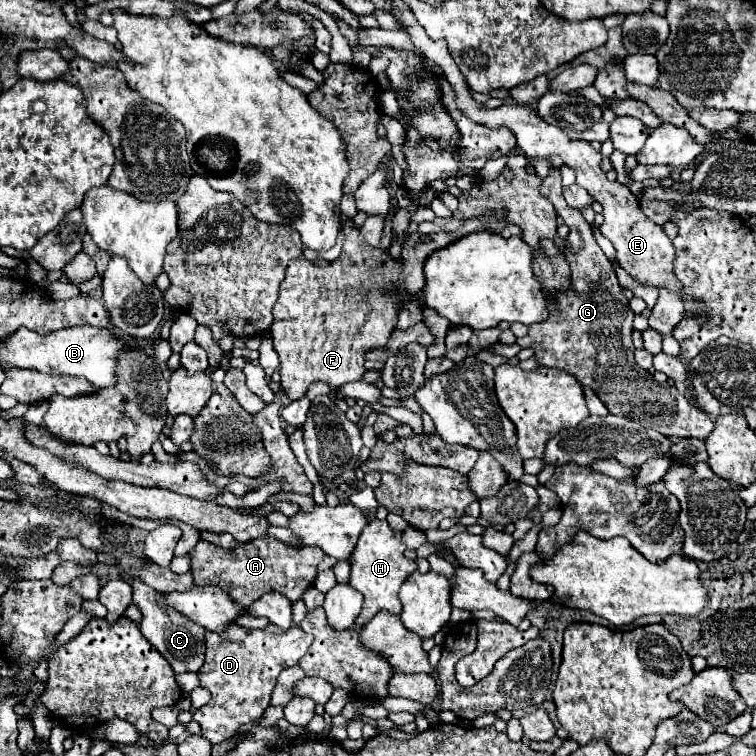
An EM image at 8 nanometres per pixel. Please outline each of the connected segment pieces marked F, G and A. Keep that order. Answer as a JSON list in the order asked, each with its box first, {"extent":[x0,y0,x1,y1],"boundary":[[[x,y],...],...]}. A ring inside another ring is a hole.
[{"extent":[271,210,507,400],"boundary":[[[491,210],[483,216],[469,218],[463,222],[463,226],[455,232],[437,232],[429,236],[411,236],[402,248],[401,257],[393,258],[389,254],[383,254],[379,248],[371,248],[369,244],[361,242],[359,230],[353,228],[353,222],[343,216],[343,228],[345,228],[345,246],[341,256],[331,262],[329,268],[315,268],[309,262],[291,262],[285,280],[279,286],[279,298],[273,306],[273,324],[271,324],[271,334],[273,334],[273,344],[281,360],[281,388],[289,396],[289,400],[301,400],[307,394],[309,384],[313,382],[325,382],[331,388],[339,388],[347,382],[353,380],[363,380],[365,374],[365,354],[375,348],[383,348],[391,336],[391,332],[397,326],[397,316],[401,308],[405,306],[407,298],[421,292],[425,286],[425,274],[423,274],[423,264],[429,254],[435,250],[441,250],[449,246],[451,242],[471,234],[471,232],[491,232],[491,234],[503,234],[507,222],[507,210]]]},{"extent":[517,170,715,440],"boundary":[[[553,170],[543,180],[539,190],[555,206],[563,222],[571,228],[567,236],[567,262],[571,266],[573,290],[569,290],[569,294],[557,294],[557,306],[549,304],[549,318],[529,326],[529,334],[525,338],[517,338],[517,344],[521,348],[533,348],[541,366],[567,370],[583,386],[595,390],[611,414],[637,420],[645,428],[653,428],[663,436],[693,436],[705,440],[715,428],[711,416],[689,404],[677,388],[655,382],[649,372],[635,364],[635,348],[631,342],[631,322],[635,314],[629,308],[629,300],[625,298],[611,260],[595,242],[591,224],[579,210],[565,202],[561,194],[559,170]]]},{"extent":[191,536,323,606],"boundary":[[[271,536],[239,544],[233,552],[199,540],[195,550],[191,552],[191,574],[197,586],[221,586],[231,598],[235,598],[243,606],[251,606],[267,592],[281,592],[291,602],[297,602],[303,598],[305,590],[313,586],[317,576],[317,564],[321,558],[323,550],[317,546],[293,550]]]}]

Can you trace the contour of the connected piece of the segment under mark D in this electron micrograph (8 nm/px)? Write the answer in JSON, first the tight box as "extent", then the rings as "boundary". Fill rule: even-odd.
{"extent":[193,624,313,744],"boundary":[[[269,624],[263,630],[251,630],[243,626],[229,626],[225,634],[207,632],[205,664],[199,670],[199,686],[209,690],[211,700],[203,708],[193,712],[193,720],[201,724],[201,734],[211,744],[221,744],[237,734],[239,726],[249,724],[263,716],[269,708],[271,692],[279,674],[285,668],[295,666],[309,650],[313,636],[301,628],[279,628]]]}

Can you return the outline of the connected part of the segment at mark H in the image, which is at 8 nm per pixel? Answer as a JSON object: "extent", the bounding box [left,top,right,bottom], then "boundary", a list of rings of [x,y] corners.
{"extent":[351,518,417,626],"boundary":[[[373,518],[369,526],[361,532],[361,538],[353,550],[351,558],[351,586],[359,590],[365,596],[365,604],[361,614],[357,616],[355,624],[365,626],[379,610],[387,610],[391,614],[401,614],[401,602],[399,602],[399,588],[405,582],[405,578],[417,570],[417,564],[407,560],[405,556],[405,546],[401,542],[401,532],[393,532],[387,524],[387,520],[377,520]]]}

